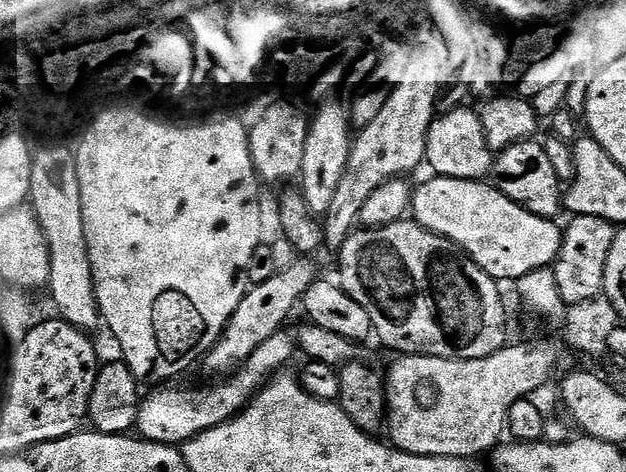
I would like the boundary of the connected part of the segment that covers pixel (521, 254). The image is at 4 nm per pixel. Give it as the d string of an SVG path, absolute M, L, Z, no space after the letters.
M431 177L428 183L414 188L410 214L415 222L421 224L425 229L438 235L444 235L447 239L452 239L461 250L471 256L471 260L478 267L485 269L485 273L492 275L496 281L504 281L503 279L517 281L543 267L551 267L559 255L563 240L563 233L558 222L542 219L529 213L526 207L505 197L490 182L478 179Z

